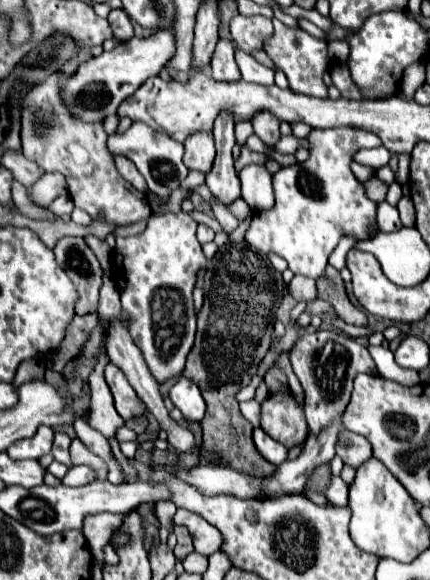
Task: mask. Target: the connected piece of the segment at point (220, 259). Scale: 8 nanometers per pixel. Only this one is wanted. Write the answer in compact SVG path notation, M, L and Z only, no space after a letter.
M228 241L226 245L218 247L218 251L210 259L206 275L204 275L204 307L198 313L196 341L194 341L194 347L188 355L186 369L184 369L184 375L188 375L188 379L198 383L198 387L204 395L204 401L208 405L206 415L200 421L202 433L204 433L202 443L210 451L220 451L226 465L236 467L250 475L272 475L272 471L276 471L276 467L272 463L268 463L256 451L254 441L252 441L254 427L240 413L240 407L238 407L234 395L242 385L250 383L250 379L258 371L260 361L268 353L272 333L274 333L274 323L276 323L276 309L282 301L282 293L284 293L282 275L272 269L268 257L262 257L260 253L252 251L252 247L248 247L248 243L230 243Z

